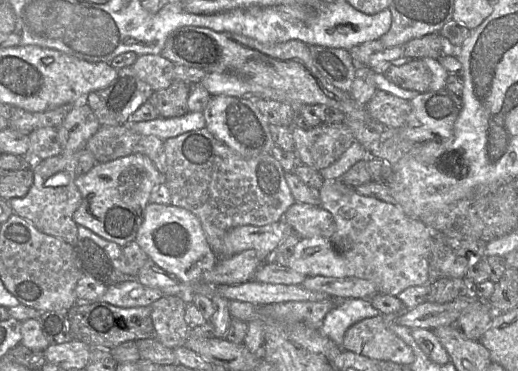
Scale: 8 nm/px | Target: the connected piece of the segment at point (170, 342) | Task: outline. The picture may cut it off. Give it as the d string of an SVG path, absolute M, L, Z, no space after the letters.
M166 296L151 305L151 319L156 339L164 346L175 349L184 345L190 335L185 321L186 302L177 296Z

